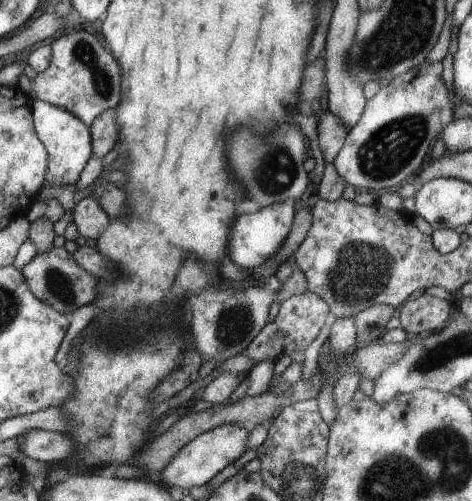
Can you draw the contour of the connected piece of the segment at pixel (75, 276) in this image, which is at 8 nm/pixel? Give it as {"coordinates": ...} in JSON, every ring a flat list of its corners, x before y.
{"coordinates":[[53,245,50,251,37,254,24,265,22,273,27,278,31,292,37,298,68,317,71,317,78,307,94,301,95,289,99,283,96,277,81,267,64,247,55,248]]}

